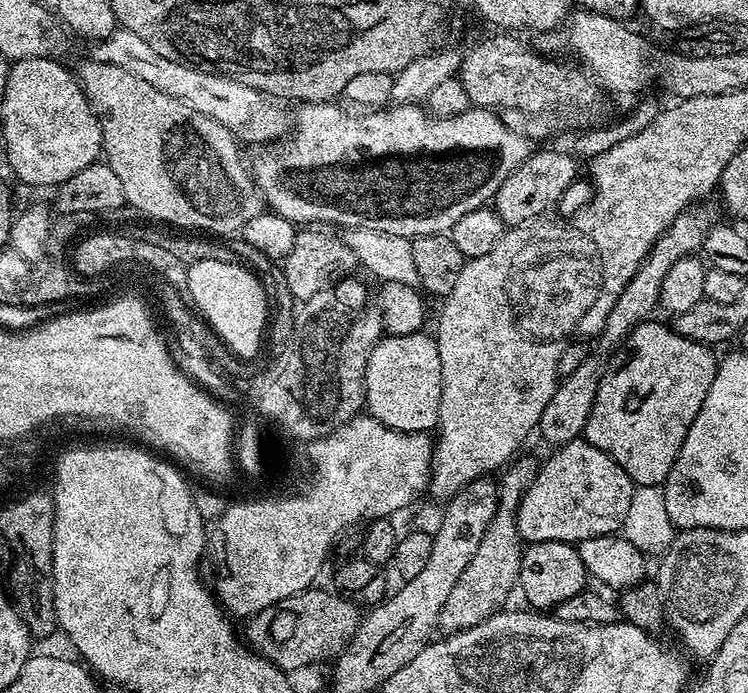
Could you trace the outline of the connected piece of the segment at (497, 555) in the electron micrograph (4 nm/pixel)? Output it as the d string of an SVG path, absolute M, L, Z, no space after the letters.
M520 454L499 473L496 513L485 533L481 544L473 554L471 562L462 570L461 577L455 582L453 590L447 595L442 606L439 627L445 633L465 632L479 624L488 624L505 607L508 595L517 591L522 553L522 537L518 527L520 502L524 491L534 482L538 460L532 456Z

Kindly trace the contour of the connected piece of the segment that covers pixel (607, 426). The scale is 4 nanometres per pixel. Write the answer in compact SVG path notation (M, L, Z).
M649 318L625 338L623 344L611 353L607 367L594 398L592 413L583 432L583 439L589 440L598 450L610 454L636 486L660 486L668 479L670 470L682 450L682 442L698 414L718 363L712 357L713 349L678 334L667 323L655 324Z

